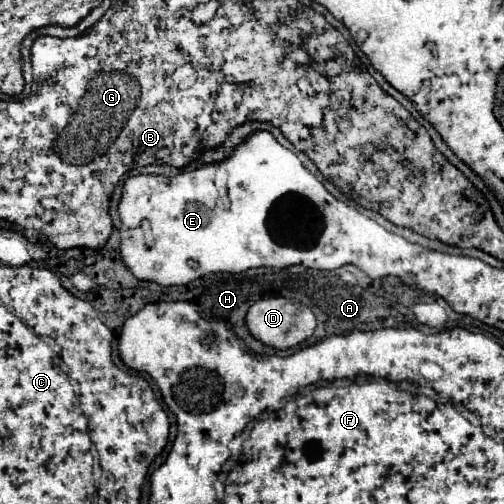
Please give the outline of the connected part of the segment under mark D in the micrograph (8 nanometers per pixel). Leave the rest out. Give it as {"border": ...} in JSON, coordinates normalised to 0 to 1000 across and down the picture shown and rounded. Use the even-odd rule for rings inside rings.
{"border":[[[520,591],[496,607],[488,623],[488,647],[504,671],[516,679],[544,687],[552,694],[567,694],[591,687],[595,679],[611,675],[627,651],[627,627],[611,607],[579,603],[571,591]]]}

